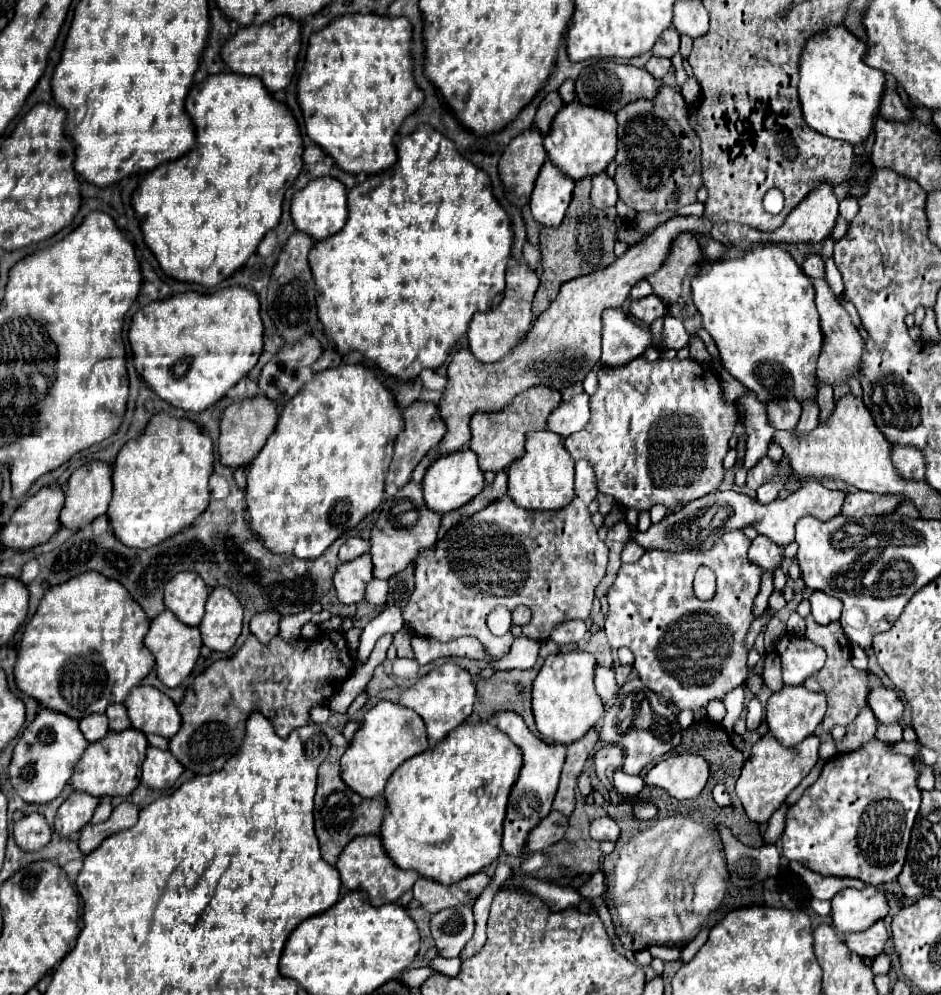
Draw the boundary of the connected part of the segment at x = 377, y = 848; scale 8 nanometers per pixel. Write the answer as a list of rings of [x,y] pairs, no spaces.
[[[368,834],[368,836],[354,838],[342,850],[342,854],[338,856],[336,870],[340,872],[342,884],[348,890],[364,890],[368,894],[372,906],[382,906],[384,902],[396,902],[418,880],[418,872],[414,872],[414,870],[404,872],[404,870],[400,870],[400,868],[394,866],[394,862],[384,852],[384,848],[380,844],[380,838],[376,834]]]

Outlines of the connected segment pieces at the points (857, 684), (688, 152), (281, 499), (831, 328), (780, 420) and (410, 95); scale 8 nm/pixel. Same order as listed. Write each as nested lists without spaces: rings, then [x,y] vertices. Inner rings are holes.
[[[808,616],[808,618],[806,618],[806,628],[808,628],[808,630],[806,630],[806,638],[812,640],[814,644],[820,644],[820,646],[826,650],[826,654],[828,654],[824,668],[822,668],[820,672],[812,674],[812,676],[804,682],[804,686],[810,688],[810,690],[822,690],[822,692],[826,692],[826,696],[828,696],[828,712],[826,712],[826,716],[824,716],[822,726],[824,726],[826,732],[830,732],[830,730],[832,730],[834,726],[838,726],[838,724],[848,726],[848,724],[856,718],[856,714],[858,714],[862,708],[868,706],[868,704],[866,704],[866,698],[868,698],[868,676],[866,676],[866,672],[856,670],[856,668],[852,666],[852,662],[850,662],[850,656],[852,656],[850,652],[852,652],[852,648],[850,648],[848,638],[842,634],[840,622],[830,622],[828,626],[820,626],[820,624],[814,622],[812,616]]]
[[[662,84],[652,100],[638,98],[616,112],[618,154],[616,176],[618,196],[636,212],[664,212],[696,202],[700,178],[700,140],[686,118],[688,104],[678,88]]]
[[[342,364],[342,366],[328,368],[328,370],[322,370],[322,372],[314,374],[314,378],[310,382],[306,382],[302,386],[302,390],[288,404],[284,404],[276,430],[270,434],[266,446],[258,452],[258,456],[252,460],[252,464],[248,468],[246,522],[252,528],[252,532],[258,536],[258,540],[262,540],[262,544],[272,554],[292,554],[292,556],[304,558],[304,560],[318,558],[340,536],[340,530],[356,526],[358,522],[362,522],[368,514],[372,514],[380,506],[382,496],[384,496],[384,474],[388,470],[388,462],[392,460],[394,438],[402,430],[402,426],[404,426],[404,420],[402,420],[400,408],[396,406],[392,394],[384,388],[384,384],[374,376],[374,372],[370,368],[360,366],[360,364]]]
[[[812,278],[812,284],[816,290],[816,308],[820,314],[820,328],[822,328],[822,336],[824,336],[822,352],[820,352],[818,364],[816,364],[816,376],[820,382],[834,386],[852,376],[858,376],[858,364],[860,364],[860,356],[864,352],[864,340],[860,338],[856,326],[852,324],[848,312],[842,308],[840,300],[832,294],[826,280]]]
[[[780,398],[768,402],[768,418],[776,430],[794,430],[800,418],[802,406],[796,398]]]
[[[346,14],[334,18],[320,32],[310,36],[306,50],[304,68],[298,76],[298,104],[304,114],[304,126],[308,138],[318,144],[328,156],[334,158],[334,164],[348,174],[380,174],[396,162],[396,148],[392,138],[396,136],[400,124],[410,116],[420,98],[422,90],[412,78],[412,26],[406,18],[390,18],[378,14]],[[308,66],[316,66],[316,74],[310,82]]]

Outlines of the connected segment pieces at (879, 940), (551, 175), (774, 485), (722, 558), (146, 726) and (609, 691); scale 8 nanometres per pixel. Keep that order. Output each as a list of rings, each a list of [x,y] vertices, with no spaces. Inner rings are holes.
[[[878,920],[874,926],[862,932],[850,932],[846,934],[846,946],[856,952],[862,958],[874,958],[884,950],[884,944],[888,940],[888,932],[882,920]]]
[[[550,160],[542,164],[542,170],[536,178],[536,186],[530,196],[532,216],[542,226],[560,226],[564,212],[570,204],[574,190],[574,180],[562,174]]]
[[[766,482],[766,484],[762,484],[756,492],[758,492],[758,496],[756,496],[756,500],[760,502],[760,504],[770,504],[776,496],[778,496],[778,492],[780,492],[780,484],[778,482]]]
[[[742,530],[724,532],[716,538],[710,550],[646,550],[644,556],[634,564],[622,564],[618,576],[608,592],[608,614],[606,614],[606,636],[608,644],[616,648],[630,648],[636,656],[634,668],[638,670],[640,680],[664,696],[668,702],[676,704],[678,710],[698,710],[704,708],[714,698],[724,698],[726,692],[742,684],[750,670],[746,668],[748,650],[744,648],[744,636],[752,624],[752,604],[760,590],[760,570],[748,564],[748,546],[750,540]],[[698,566],[708,566],[716,572],[718,588],[714,598],[700,600],[692,590],[692,580]]]
[[[134,686],[124,700],[134,730],[172,738],[182,724],[178,706],[154,686]]]
[[[596,666],[596,670],[594,670],[594,682],[596,682],[596,690],[598,690],[598,694],[600,694],[600,698],[604,702],[610,702],[616,696],[618,686],[616,686],[614,670],[612,668]]]

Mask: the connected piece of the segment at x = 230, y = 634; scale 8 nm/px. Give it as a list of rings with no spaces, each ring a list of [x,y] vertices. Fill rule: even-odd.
[[[214,588],[206,600],[206,614],[200,622],[202,644],[214,652],[228,652],[242,630],[242,606],[228,588]]]

